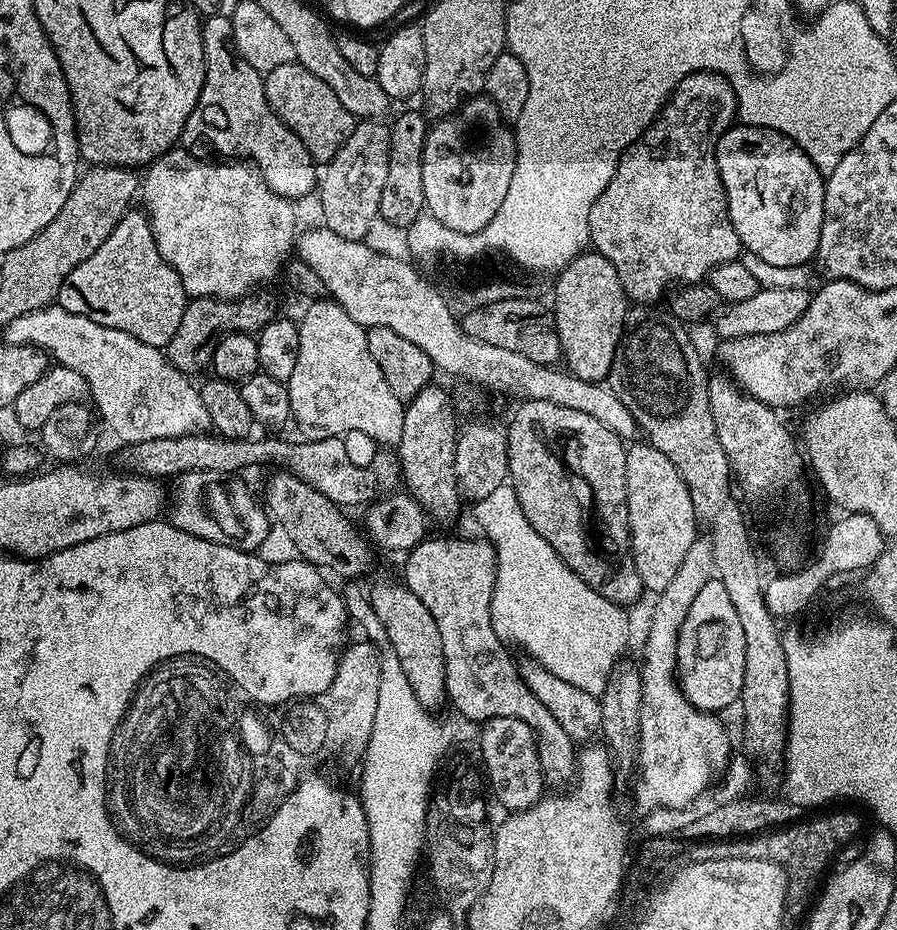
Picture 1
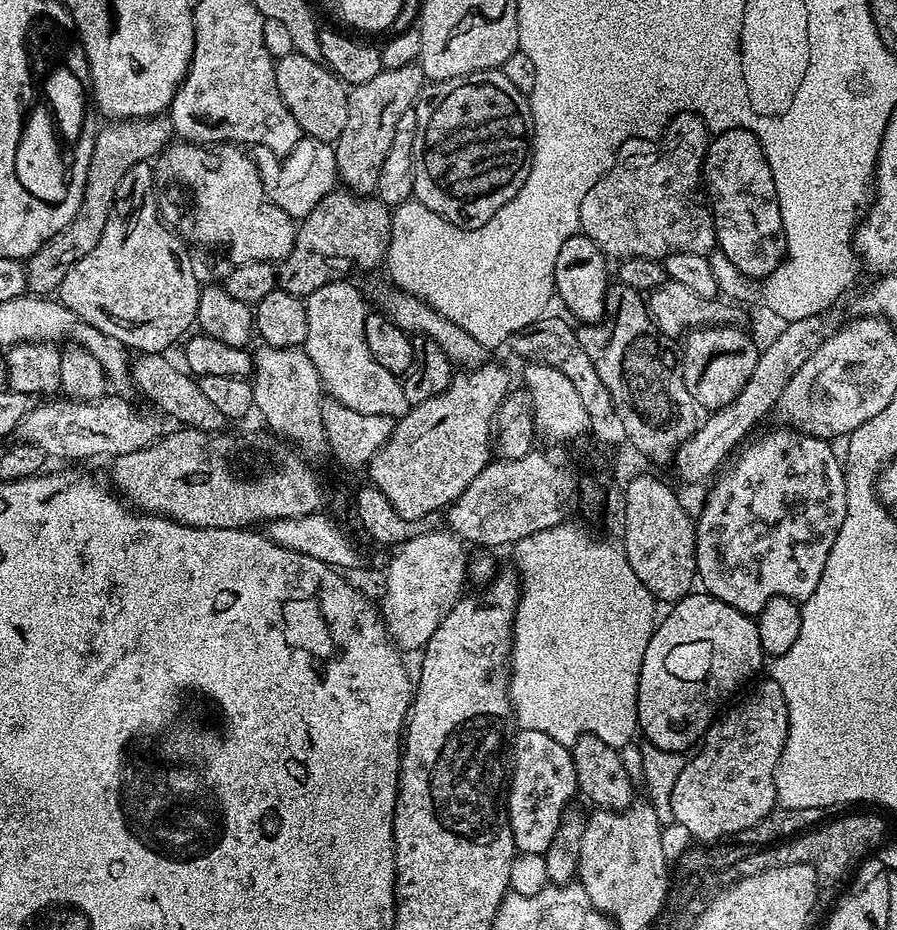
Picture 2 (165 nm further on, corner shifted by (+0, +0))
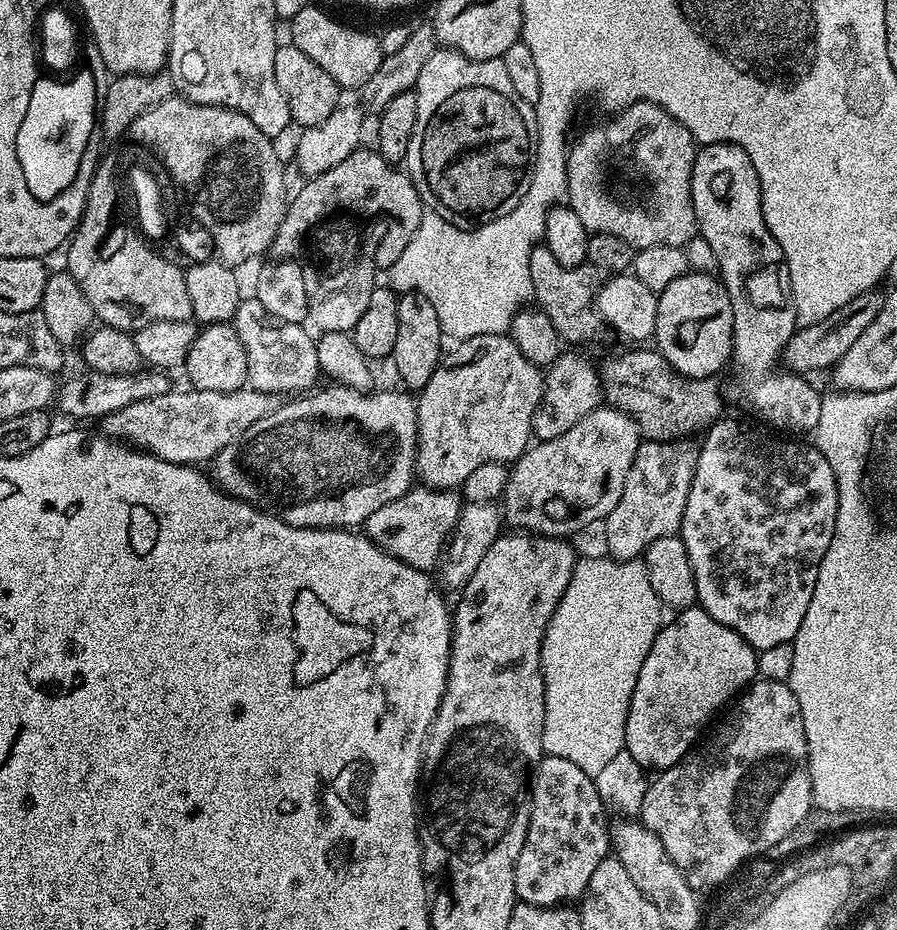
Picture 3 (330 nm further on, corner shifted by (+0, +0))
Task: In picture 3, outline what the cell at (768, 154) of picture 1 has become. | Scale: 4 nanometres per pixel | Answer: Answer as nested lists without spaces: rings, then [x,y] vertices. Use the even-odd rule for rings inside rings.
[[[705,144],[696,153],[696,161],[694,162],[694,170],[692,171],[692,205],[694,206],[694,214],[696,215],[696,226],[699,235],[710,244],[716,259],[716,267],[718,275],[724,281],[726,290],[730,294],[730,306],[734,306],[734,342],[732,343],[732,359],[730,361],[731,371],[736,371],[740,377],[736,384],[744,391],[744,396],[748,399],[748,404],[761,416],[764,420],[769,420],[776,428],[785,428],[785,433],[800,434],[796,432],[811,433],[818,426],[818,418],[822,414],[822,396],[816,393],[810,385],[807,384],[803,375],[795,372],[789,372],[783,367],[778,366],[782,360],[782,353],[786,342],[790,342],[790,338],[796,332],[798,327],[796,323],[796,307],[792,301],[791,278],[788,277],[787,262],[784,261],[782,246],[774,238],[774,234],[767,228],[766,218],[763,217],[763,198],[760,189],[760,179],[754,170],[754,162],[750,162],[750,158],[746,154],[746,150],[742,150],[736,144]]]

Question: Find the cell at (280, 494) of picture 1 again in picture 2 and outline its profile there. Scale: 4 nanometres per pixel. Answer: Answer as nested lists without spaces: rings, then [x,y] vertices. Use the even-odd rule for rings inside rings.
[[[158,352],[137,355],[130,364],[130,380],[166,415],[173,416],[178,422],[177,425],[215,433],[227,429],[224,427],[229,427],[230,422],[206,399],[206,394],[202,394],[199,383],[187,371],[179,372],[168,358]]]

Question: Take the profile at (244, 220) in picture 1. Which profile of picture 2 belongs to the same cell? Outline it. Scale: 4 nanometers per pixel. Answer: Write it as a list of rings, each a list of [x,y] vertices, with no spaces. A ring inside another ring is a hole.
[[[301,135],[298,146],[294,146],[294,150],[290,150],[290,154],[283,159],[278,154],[274,154],[274,150],[266,150],[266,146],[253,147],[250,155],[258,166],[262,186],[268,198],[273,200],[279,208],[286,210],[286,214],[290,217],[303,218],[306,214],[310,214],[310,210],[314,210],[314,206],[318,206],[318,202],[322,202],[322,198],[326,198],[326,194],[330,194],[337,187],[336,150],[327,140]]]

